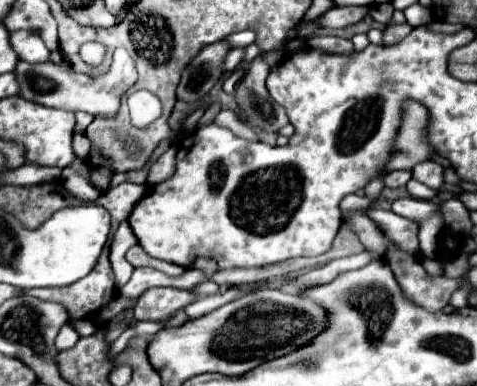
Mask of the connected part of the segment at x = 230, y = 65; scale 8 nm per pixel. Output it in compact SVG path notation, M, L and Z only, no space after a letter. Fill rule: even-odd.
M234 48L234 50L230 50L230 54L226 56L226 62L224 62L224 72L226 72L226 74L234 72L234 70L238 68L238 64L242 64L244 52L246 52L244 48Z

